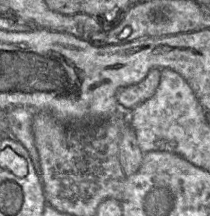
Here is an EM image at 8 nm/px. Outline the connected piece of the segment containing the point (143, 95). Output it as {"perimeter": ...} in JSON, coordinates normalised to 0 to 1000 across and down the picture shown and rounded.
{"perimeter":[[[724,315],[700,356],[638,394],[571,407],[557,426],[557,472],[590,519],[619,519],[633,500],[714,458],[743,426],[767,366],[767,319]]]}

